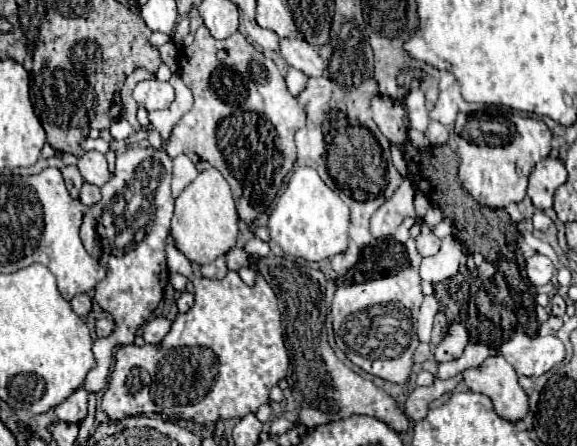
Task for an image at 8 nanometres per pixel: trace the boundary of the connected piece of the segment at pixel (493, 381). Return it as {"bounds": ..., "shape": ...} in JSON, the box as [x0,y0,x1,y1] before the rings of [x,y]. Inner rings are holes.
{"bounds":[462,357,528,421],"shape":[[[488,357],[480,367],[472,367],[462,373],[464,383],[474,393],[488,395],[500,417],[508,421],[520,421],[528,413],[528,397],[518,385],[514,367],[502,357]]]}

